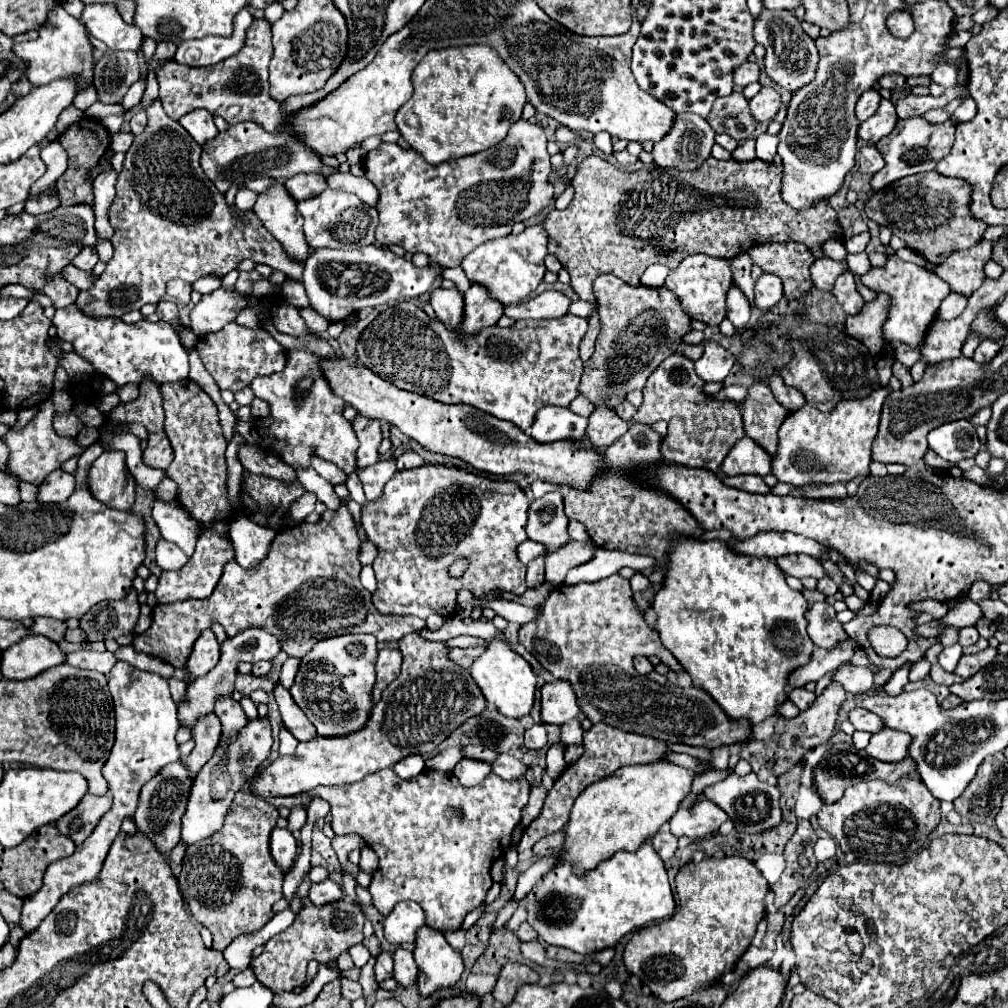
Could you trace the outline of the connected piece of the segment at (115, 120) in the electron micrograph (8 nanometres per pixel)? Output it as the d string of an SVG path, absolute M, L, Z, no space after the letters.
M109 115L101 120L102 124L108 130L110 134L117 133L121 130L121 126L124 122L124 115Z

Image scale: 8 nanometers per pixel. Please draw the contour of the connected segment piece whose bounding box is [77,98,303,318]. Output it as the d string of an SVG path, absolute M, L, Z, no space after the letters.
M153 100L153 104L145 112L149 116L149 122L145 126L145 132L135 136L133 146L125 154L123 170L117 178L117 196L113 200L113 206L109 208L109 222L115 230L115 234L111 236L115 252L95 286L89 292L79 292L77 306L81 308L81 312L85 312L85 316L121 318L131 310L141 310L141 306L145 304L157 304L165 294L167 280L171 278L181 278L189 284L205 276L223 278L245 258L281 270L287 274L287 278L301 280L303 262L293 260L281 248L281 244L261 226L259 218L253 212L247 212L247 224L241 224L233 216L225 202L225 196L211 184L211 180L199 166L201 146L179 122L171 120L165 114L161 100Z

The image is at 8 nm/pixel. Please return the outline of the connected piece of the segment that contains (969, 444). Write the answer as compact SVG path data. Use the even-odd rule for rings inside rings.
M969 420L947 422L931 430L927 440L929 440L929 448L951 464L961 462L965 458L975 458L977 452L981 450L979 436Z

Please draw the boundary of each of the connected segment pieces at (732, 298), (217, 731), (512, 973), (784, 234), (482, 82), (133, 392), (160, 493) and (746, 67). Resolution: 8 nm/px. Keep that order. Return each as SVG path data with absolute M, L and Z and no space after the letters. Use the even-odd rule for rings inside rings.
M733 286L727 294L727 318L739 330L749 322L749 314L751 314L749 300L737 286Z
M205 716L203 720L197 722L195 730L193 730L193 740L195 740L195 748L193 752L185 758L185 766L197 774L199 768L203 764L207 764L219 744L219 738L221 738L221 722L217 720L217 716Z
M505 964L501 968L499 980L493 988L493 998L497 1002L501 1002L503 1006L509 1006L515 998L515 992L521 984L527 984L527 974L529 974L529 966L523 964Z
M591 154L587 156L579 166L577 166L577 172L571 180L573 188L575 188L575 198L571 200L571 204L563 210L563 212L551 212L549 218L543 222L543 226L547 228L549 232L549 254L557 256L559 262L563 264L563 268L571 274L571 286L575 288L575 292L583 298L583 300L593 301L595 296L593 293L592 282L595 276L599 276L604 273L617 274L617 277L621 280L625 280L627 284L633 284L637 286L639 284L639 278L641 274L647 270L647 266L651 264L663 264L667 268L677 268L679 262L689 256L689 254L697 254L697 252L703 252L703 254L709 254L713 258L725 258L725 260L731 260L735 258L737 254L741 252L747 252L751 246L755 244L761 244L761 242L803 242L817 258L821 258L821 248L819 244L825 242L827 238L833 238L833 236L841 236L841 230L835 226L837 222L837 214L835 210L829 206L827 200L821 200L821 204L813 204L813 208L801 208L801 212L793 212L789 208L789 204L785 204L785 200L781 200L781 176L783 176L783 166L775 166L771 162L763 162L763 160L751 160L751 162L735 162L735 160L727 160L727 162L721 162L721 160L715 160L715 158L709 158L705 160L705 164L701 168L697 168L695 172L677 172L677 170L623 170L623 168L615 168L613 164L609 164L607 160Z
M461 46L431 50L413 70L413 96L397 112L397 128L407 144L417 150L429 164L441 164L451 158L469 156L499 144L511 124L521 118L525 106L525 90L519 78L503 64L503 60L489 46Z
M134 383L125 384L125 386L117 388L117 396L119 396L121 402L131 402L133 398L139 396L139 386Z
M165 478L165 480L161 480L159 484L157 484L157 488L155 488L155 500L161 500L161 502L167 502L167 500L173 500L175 498L175 492L177 492L177 484L173 482L173 480L169 480L169 478Z
M745 62L735 70L735 84L739 86L747 86L751 82L759 80L759 64L757 62Z

